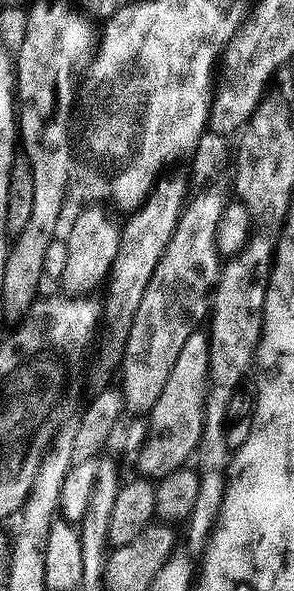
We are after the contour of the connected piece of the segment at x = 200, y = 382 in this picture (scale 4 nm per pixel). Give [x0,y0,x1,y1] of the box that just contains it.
[136,331,210,479]

